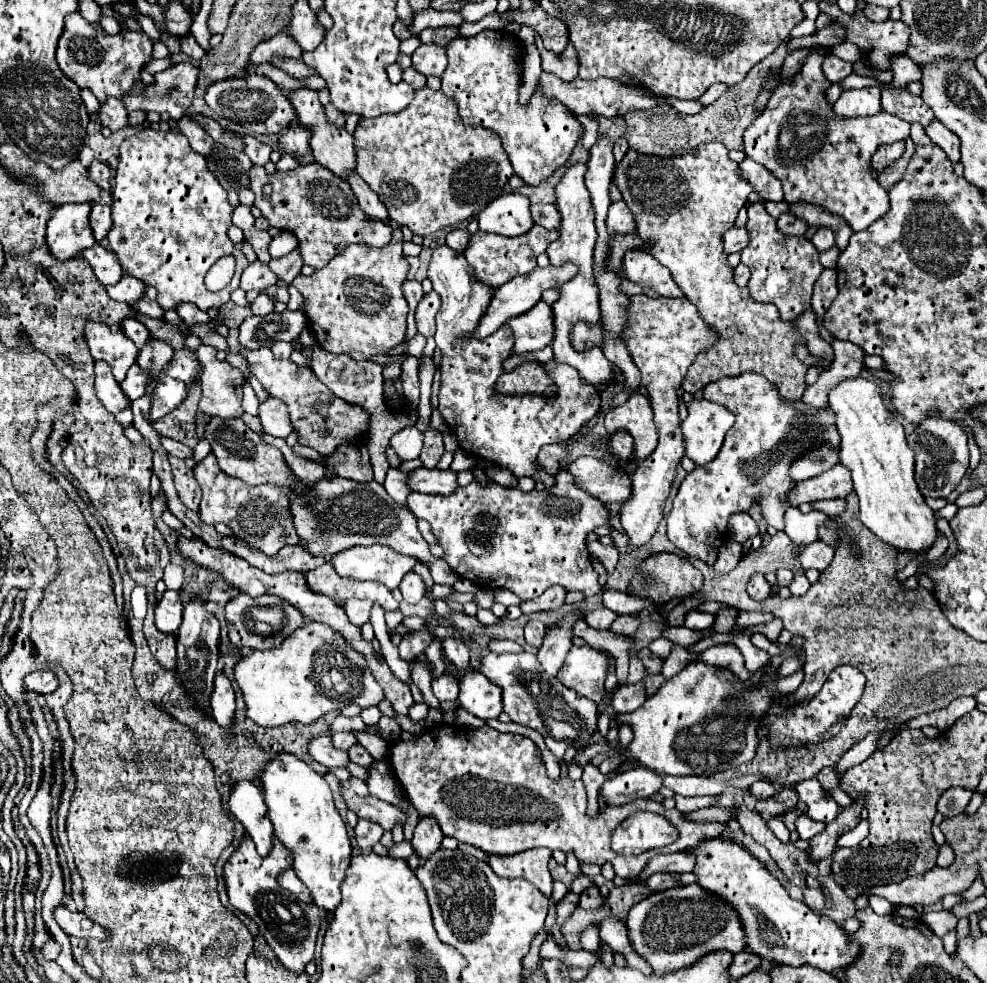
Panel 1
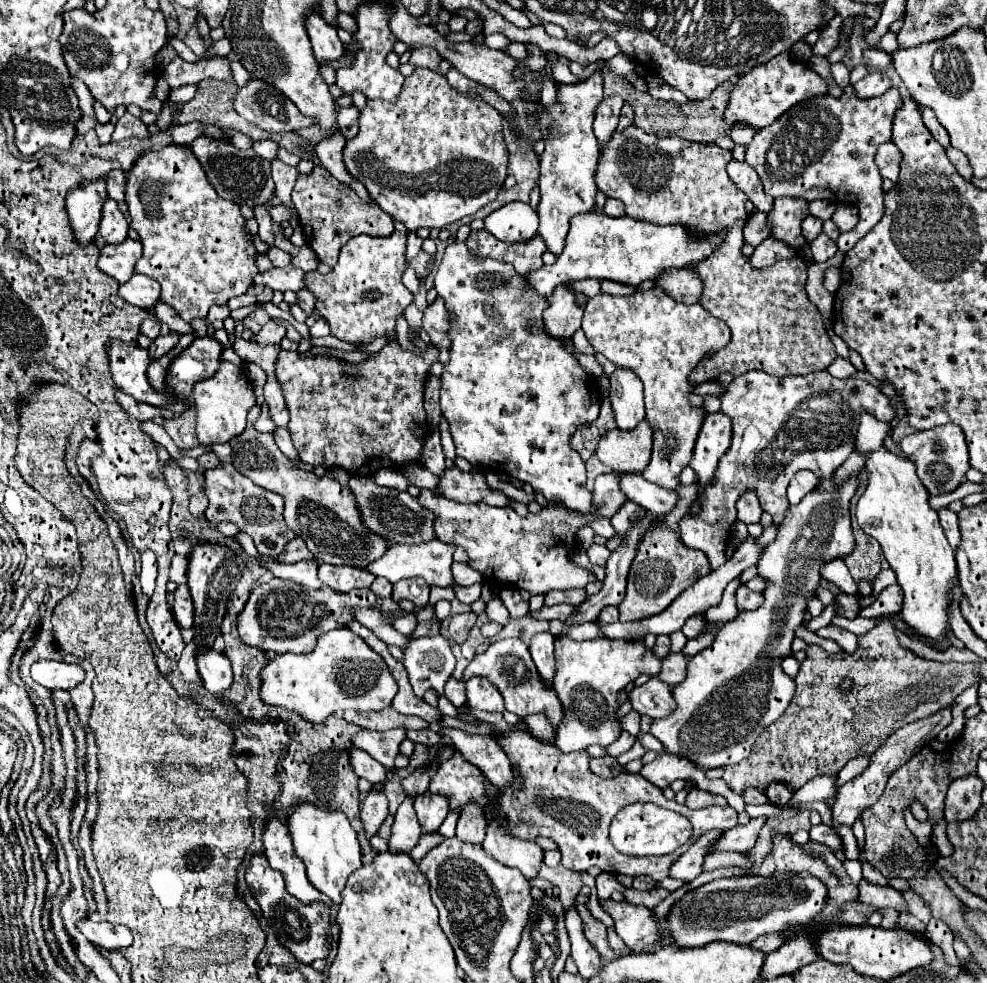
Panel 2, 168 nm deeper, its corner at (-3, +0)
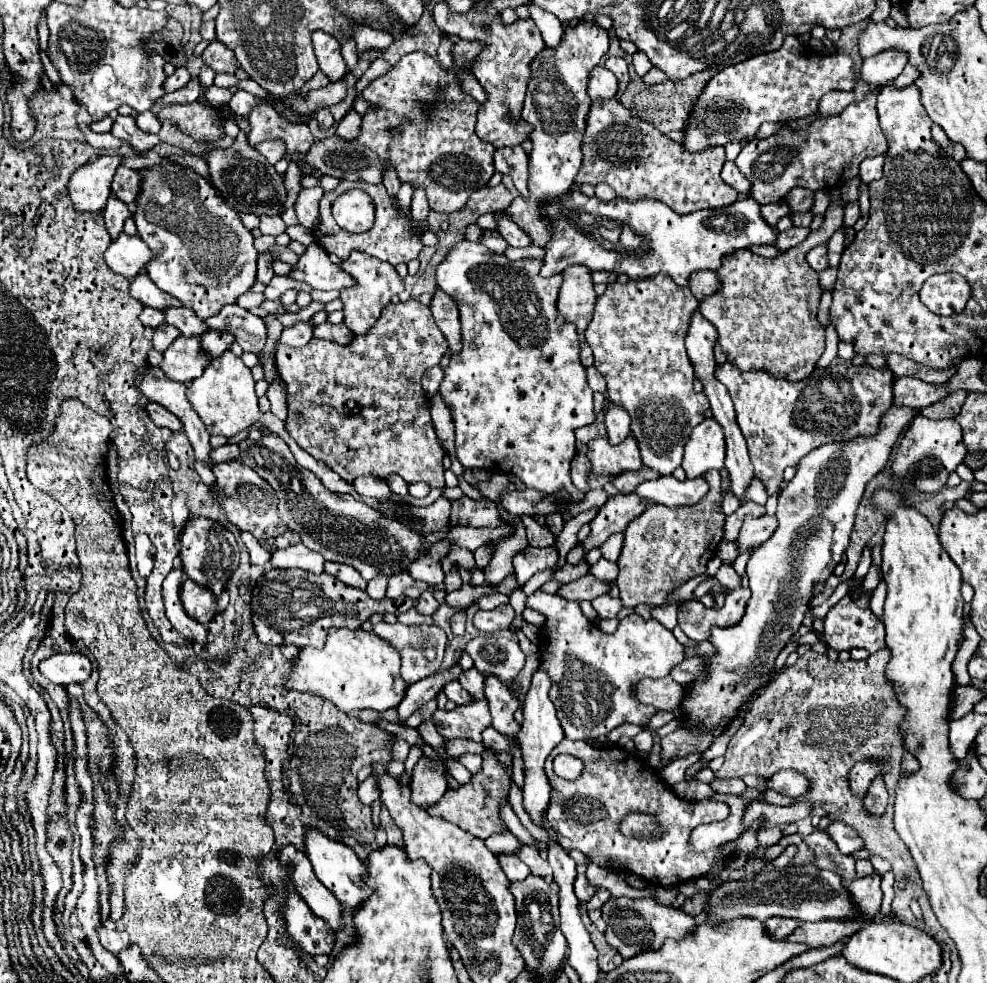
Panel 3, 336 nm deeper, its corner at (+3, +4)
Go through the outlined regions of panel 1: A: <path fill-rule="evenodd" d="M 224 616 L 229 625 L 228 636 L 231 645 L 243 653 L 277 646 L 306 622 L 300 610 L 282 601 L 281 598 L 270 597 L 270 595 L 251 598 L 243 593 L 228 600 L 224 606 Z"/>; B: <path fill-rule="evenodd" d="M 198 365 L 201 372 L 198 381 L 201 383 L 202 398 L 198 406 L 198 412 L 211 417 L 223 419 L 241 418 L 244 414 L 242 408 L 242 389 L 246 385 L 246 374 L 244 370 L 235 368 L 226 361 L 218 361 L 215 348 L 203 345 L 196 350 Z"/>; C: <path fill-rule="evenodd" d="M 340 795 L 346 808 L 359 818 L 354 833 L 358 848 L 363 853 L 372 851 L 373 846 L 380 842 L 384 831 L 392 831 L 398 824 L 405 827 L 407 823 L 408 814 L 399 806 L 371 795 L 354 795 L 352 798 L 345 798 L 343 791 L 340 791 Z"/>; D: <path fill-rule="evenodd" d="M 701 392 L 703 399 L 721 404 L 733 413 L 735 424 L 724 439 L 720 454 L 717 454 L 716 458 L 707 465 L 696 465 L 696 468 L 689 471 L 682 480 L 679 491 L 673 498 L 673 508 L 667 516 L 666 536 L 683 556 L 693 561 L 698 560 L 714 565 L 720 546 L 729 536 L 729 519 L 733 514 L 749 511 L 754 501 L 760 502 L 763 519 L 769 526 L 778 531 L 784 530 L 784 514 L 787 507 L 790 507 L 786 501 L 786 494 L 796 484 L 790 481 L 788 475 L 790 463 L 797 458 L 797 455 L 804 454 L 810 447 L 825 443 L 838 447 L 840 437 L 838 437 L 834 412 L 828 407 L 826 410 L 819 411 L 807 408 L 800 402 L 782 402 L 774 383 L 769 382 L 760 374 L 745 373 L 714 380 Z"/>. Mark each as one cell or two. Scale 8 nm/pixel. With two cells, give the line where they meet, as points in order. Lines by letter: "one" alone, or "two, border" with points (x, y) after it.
A: one
B: one
C: two, border (359, 819), (373, 821), (383, 831)
D: one

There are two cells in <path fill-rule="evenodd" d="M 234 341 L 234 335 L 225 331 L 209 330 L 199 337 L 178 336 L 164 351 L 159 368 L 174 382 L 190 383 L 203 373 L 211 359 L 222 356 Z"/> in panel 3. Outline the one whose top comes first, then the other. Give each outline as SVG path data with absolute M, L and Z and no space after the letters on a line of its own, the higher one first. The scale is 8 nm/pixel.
M212 331L201 334L200 336L201 351L209 359L219 358L223 352L226 352L235 341L234 335L227 334L225 331Z
M178 336L163 354L159 368L164 371L166 378L182 384L198 378L211 362L211 359L201 351L198 336Z

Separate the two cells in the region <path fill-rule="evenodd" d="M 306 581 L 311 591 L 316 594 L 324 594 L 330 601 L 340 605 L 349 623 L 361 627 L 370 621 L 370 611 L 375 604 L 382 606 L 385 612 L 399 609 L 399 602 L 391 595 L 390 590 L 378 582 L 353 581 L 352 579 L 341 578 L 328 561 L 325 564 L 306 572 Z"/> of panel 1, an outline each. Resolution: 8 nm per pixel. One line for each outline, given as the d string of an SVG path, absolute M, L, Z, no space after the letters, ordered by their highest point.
M328 561L325 564L306 572L306 581L311 591L324 594L337 605L351 599L370 600L382 606L385 612L399 609L399 602L391 595L390 590L378 582L353 581L341 578Z
M351 599L340 604L340 608L345 612L349 623L361 627L370 621L370 611L372 611L374 605L374 601Z

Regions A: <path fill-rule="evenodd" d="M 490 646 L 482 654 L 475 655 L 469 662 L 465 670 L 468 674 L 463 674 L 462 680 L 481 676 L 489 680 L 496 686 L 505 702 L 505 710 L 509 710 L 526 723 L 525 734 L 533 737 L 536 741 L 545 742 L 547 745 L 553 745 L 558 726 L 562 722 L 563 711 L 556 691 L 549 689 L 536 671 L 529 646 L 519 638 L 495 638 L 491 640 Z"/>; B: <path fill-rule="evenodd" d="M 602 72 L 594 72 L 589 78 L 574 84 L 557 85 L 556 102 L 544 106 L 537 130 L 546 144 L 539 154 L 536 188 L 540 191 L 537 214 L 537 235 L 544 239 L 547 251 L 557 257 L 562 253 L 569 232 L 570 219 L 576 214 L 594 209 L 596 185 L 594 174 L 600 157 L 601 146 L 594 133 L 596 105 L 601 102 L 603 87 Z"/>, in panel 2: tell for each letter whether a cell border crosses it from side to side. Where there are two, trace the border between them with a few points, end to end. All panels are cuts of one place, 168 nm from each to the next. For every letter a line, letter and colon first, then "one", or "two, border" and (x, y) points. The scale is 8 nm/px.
A: two, border (522, 718), (530, 713), (542, 711), (556, 729)
B: one

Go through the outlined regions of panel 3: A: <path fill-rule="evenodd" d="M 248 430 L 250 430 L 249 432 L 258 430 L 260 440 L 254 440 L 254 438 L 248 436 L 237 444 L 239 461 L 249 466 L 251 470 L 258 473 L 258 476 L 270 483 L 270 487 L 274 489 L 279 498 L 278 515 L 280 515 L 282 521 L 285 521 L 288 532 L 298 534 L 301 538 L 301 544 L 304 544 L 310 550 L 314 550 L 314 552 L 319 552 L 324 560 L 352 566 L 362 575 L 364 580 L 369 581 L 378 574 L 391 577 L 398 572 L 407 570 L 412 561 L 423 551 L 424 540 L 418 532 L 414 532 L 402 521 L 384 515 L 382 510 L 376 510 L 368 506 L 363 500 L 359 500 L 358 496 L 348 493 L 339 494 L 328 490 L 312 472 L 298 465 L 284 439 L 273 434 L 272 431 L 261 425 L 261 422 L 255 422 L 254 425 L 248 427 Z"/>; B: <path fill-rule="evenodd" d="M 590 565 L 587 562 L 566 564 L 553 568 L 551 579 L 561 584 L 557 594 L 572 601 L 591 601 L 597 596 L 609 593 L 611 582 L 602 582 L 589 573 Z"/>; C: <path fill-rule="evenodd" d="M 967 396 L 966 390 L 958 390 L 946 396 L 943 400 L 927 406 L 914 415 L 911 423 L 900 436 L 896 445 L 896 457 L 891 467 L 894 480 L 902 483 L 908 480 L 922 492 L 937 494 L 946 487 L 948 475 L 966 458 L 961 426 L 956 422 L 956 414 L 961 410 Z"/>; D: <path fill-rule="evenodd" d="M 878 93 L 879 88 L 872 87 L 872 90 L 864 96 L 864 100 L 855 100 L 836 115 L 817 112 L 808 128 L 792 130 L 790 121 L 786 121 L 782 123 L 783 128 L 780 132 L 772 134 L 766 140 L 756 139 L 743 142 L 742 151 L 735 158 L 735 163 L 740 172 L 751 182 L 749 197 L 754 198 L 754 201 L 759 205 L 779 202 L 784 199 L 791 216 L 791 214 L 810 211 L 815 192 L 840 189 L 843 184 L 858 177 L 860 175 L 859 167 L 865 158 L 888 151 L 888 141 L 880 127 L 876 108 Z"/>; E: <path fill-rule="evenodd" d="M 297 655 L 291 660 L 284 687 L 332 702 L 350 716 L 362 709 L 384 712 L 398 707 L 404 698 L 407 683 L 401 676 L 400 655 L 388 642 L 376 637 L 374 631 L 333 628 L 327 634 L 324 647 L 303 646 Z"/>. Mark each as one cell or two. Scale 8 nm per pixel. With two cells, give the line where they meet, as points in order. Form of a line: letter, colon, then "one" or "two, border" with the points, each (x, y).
A: one
B: two, border (588, 573), (574, 580), (561, 586)
C: two, border (919, 412), (931, 418), (954, 418)
D: two, border (814, 192), (806, 187), (796, 186), (784, 199)
E: one

